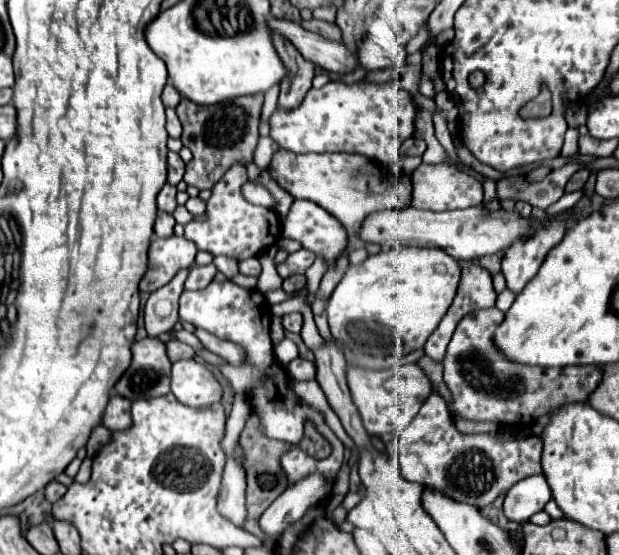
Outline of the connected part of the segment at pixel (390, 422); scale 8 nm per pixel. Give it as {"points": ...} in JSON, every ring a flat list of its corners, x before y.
{"points":[[397,364,387,370,347,368,347,382,355,406,363,418,363,426,369,434,399,434,415,418,417,410,425,402,431,390,431,380,417,364]]}

